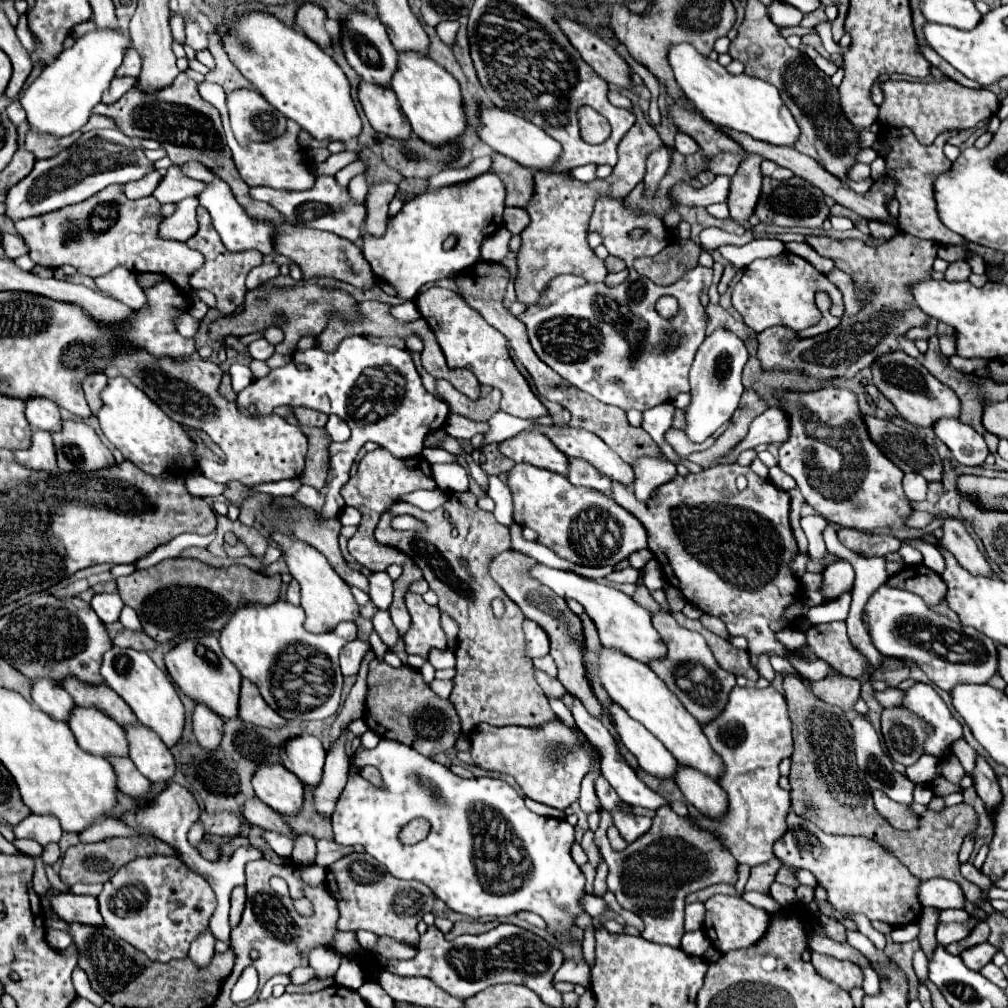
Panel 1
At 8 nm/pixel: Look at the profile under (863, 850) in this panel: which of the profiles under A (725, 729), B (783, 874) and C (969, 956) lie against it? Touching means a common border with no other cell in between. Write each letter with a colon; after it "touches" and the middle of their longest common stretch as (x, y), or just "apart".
A: touches (783, 834)
B: touches (789, 866)
C: apart

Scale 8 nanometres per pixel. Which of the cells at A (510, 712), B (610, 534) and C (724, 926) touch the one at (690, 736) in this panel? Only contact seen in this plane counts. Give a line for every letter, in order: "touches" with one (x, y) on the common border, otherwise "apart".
A: apart
B: apart
C: apart

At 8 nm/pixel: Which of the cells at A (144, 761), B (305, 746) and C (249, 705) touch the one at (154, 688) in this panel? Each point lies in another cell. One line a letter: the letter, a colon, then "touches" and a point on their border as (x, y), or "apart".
A: touches (155, 733)
B: apart
C: apart

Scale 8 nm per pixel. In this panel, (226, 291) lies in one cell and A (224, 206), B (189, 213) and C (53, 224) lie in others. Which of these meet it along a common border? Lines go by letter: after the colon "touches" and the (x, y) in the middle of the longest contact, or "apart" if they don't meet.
A: touches (221, 238)
B: touches (198, 225)
C: touches (196, 269)

